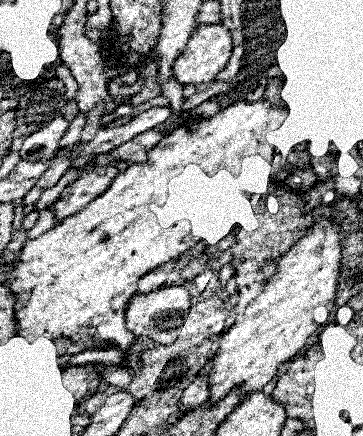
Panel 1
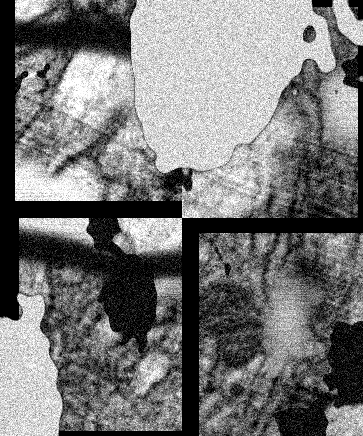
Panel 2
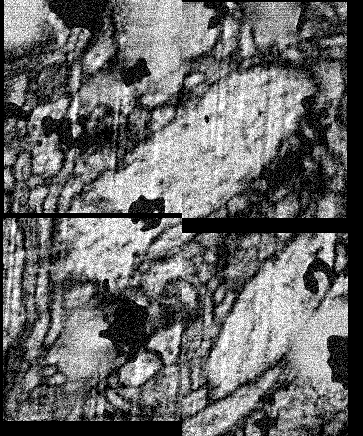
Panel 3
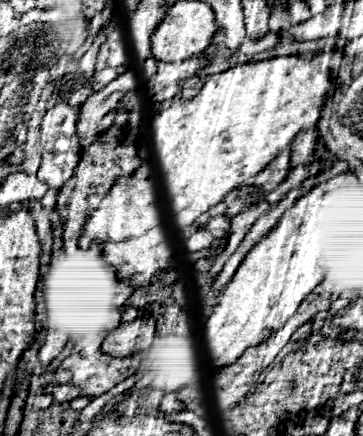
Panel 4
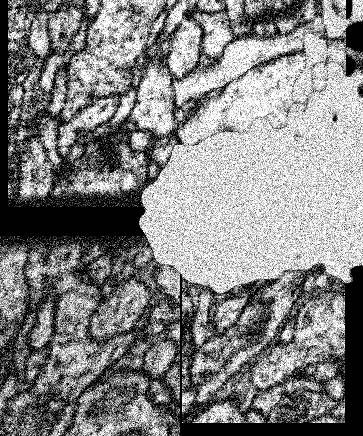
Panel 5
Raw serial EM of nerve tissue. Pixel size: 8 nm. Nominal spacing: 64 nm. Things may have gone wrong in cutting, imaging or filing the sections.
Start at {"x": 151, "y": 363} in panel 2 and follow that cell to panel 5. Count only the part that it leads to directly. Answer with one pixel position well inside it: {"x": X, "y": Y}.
{"x": 158, "y": 360}

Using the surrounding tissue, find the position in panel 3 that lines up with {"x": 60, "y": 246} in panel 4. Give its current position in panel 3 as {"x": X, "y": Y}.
{"x": 44, "y": 234}

